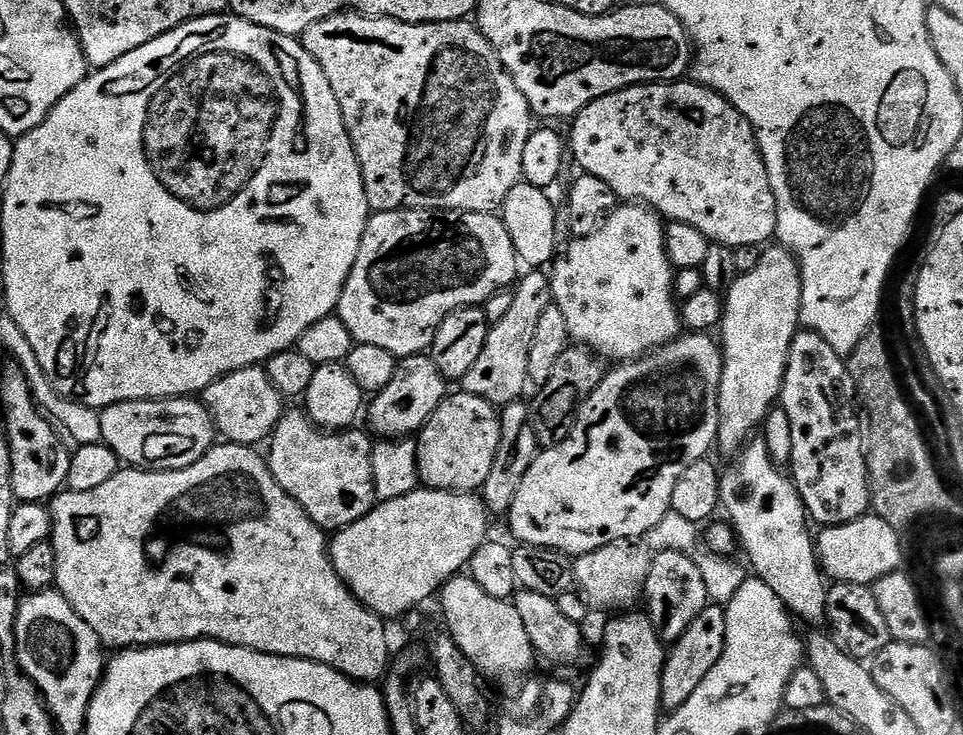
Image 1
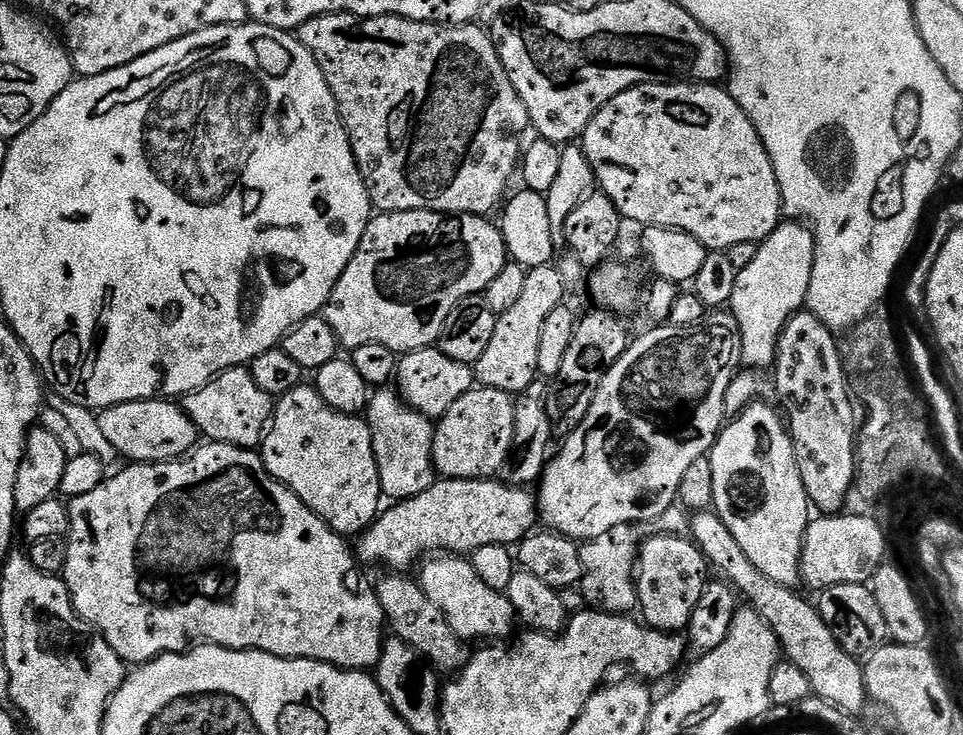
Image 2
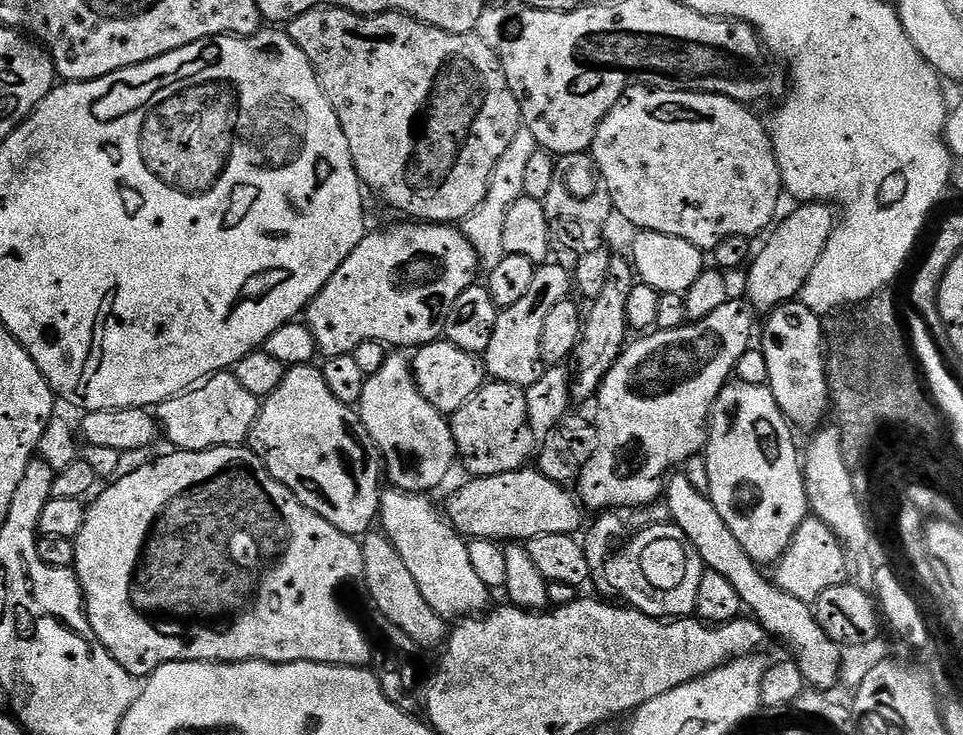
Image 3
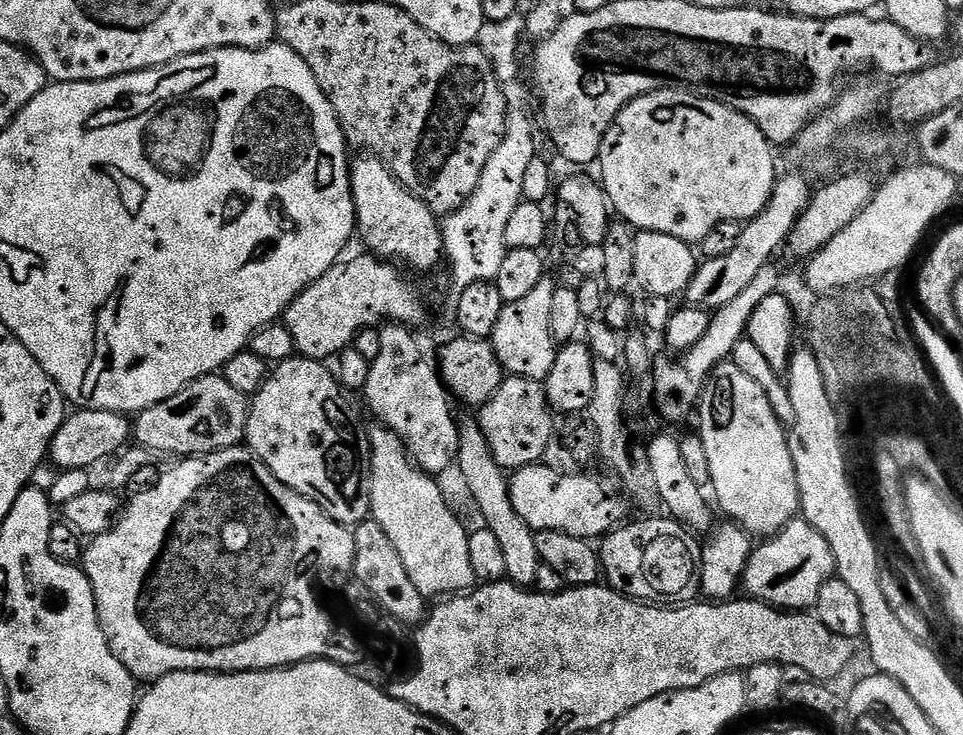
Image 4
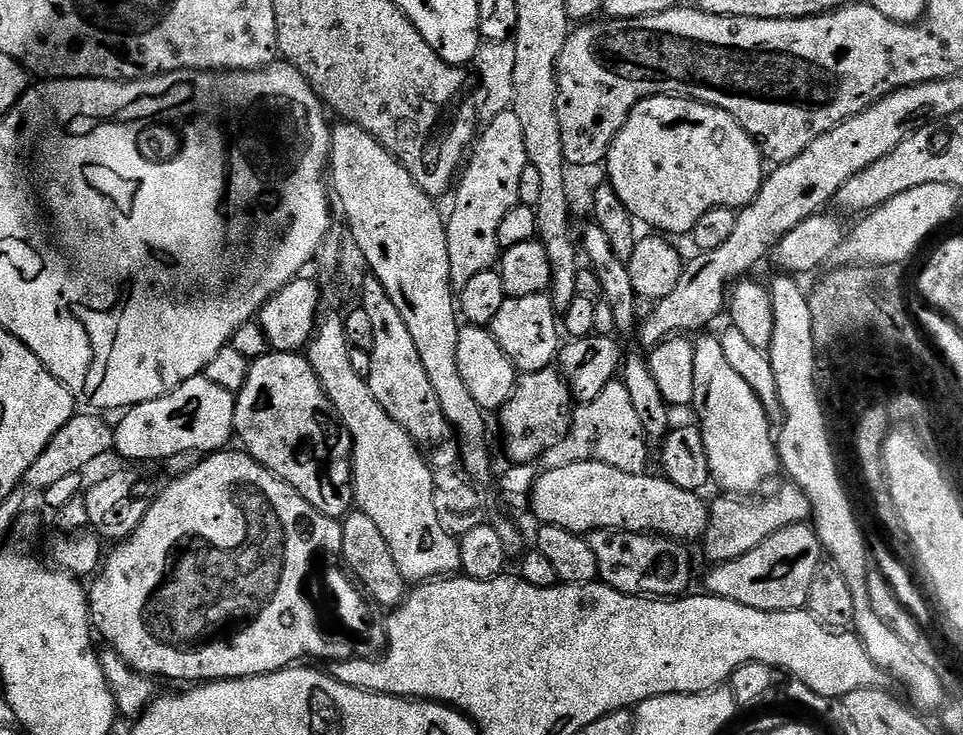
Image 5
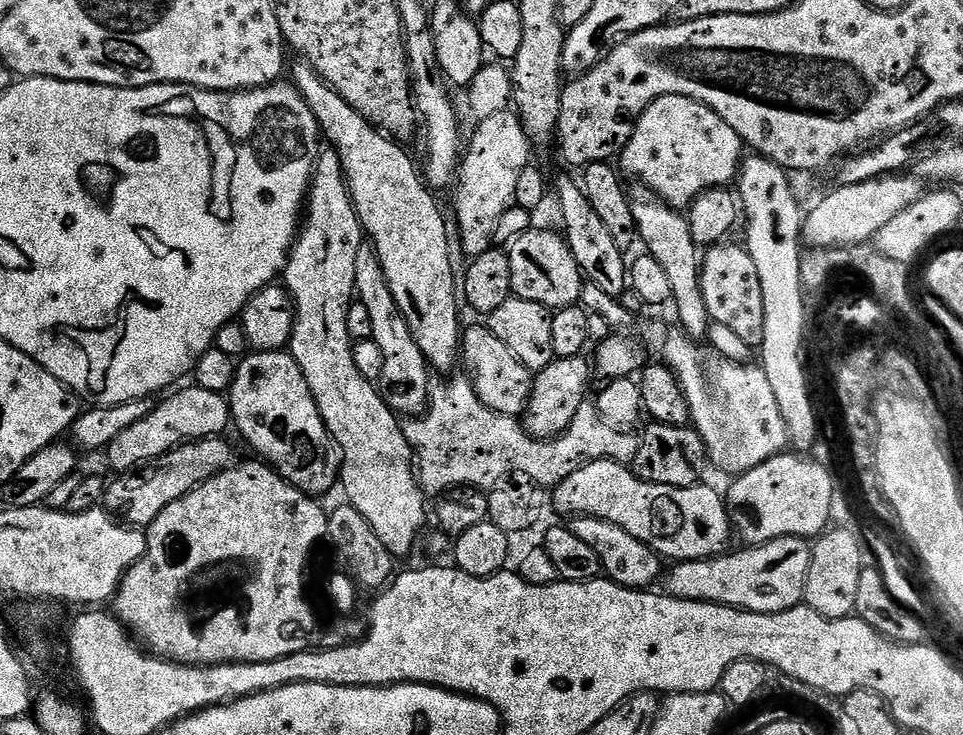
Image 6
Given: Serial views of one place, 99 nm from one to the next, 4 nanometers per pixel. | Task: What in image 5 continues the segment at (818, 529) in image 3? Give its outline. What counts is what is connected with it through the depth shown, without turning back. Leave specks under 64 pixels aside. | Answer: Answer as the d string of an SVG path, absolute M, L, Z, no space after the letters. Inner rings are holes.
M807 523L791 524L785 528L779 528L770 538L766 538L754 550L742 554L733 560L727 560L724 564L709 567L708 577L704 584L707 595L726 598L730 602L738 602L742 606L750 606L754 610L766 610L767 612L794 612L803 609L808 602L810 594L810 582L819 574L822 561L822 549L820 540L816 537L815 527Z

